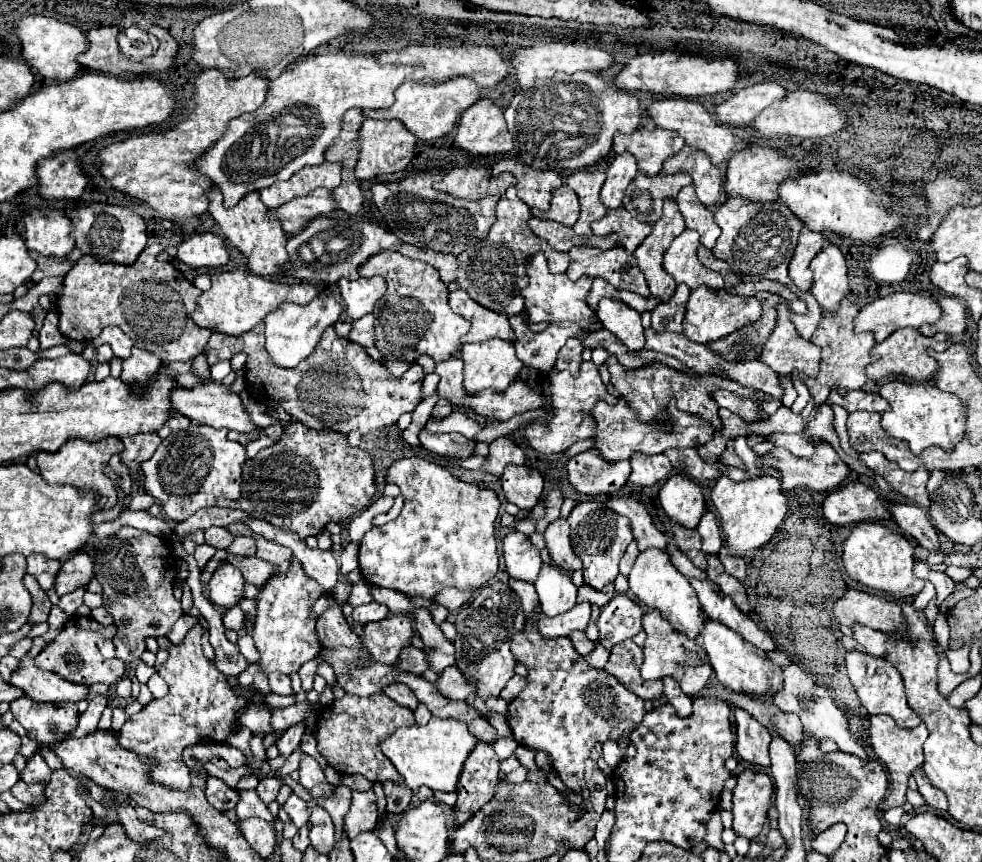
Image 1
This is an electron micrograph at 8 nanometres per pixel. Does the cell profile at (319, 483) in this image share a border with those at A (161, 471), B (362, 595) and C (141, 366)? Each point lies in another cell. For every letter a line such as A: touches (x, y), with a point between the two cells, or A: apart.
A: touches (240, 487)
B: apart
C: apart

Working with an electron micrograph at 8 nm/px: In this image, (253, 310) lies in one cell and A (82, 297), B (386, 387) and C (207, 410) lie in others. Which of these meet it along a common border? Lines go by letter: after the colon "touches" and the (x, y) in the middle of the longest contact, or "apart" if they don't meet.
A: touches (192, 317)
B: touches (237, 334)
C: apart

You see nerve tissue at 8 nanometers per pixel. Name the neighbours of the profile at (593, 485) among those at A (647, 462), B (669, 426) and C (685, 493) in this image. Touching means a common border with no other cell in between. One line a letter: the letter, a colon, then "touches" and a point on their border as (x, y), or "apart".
A: touches (630, 471)
B: touches (606, 459)
C: apart

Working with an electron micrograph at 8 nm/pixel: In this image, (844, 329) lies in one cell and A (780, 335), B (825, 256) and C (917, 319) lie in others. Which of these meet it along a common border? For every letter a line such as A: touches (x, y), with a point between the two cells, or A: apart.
A: touches (820, 354)
B: touches (838, 307)
C: touches (862, 331)

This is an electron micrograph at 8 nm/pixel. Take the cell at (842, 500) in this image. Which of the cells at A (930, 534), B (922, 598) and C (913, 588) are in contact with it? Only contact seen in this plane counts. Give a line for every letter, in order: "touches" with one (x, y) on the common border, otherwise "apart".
A: touches (889, 511)
B: apart
C: touches (864, 521)

